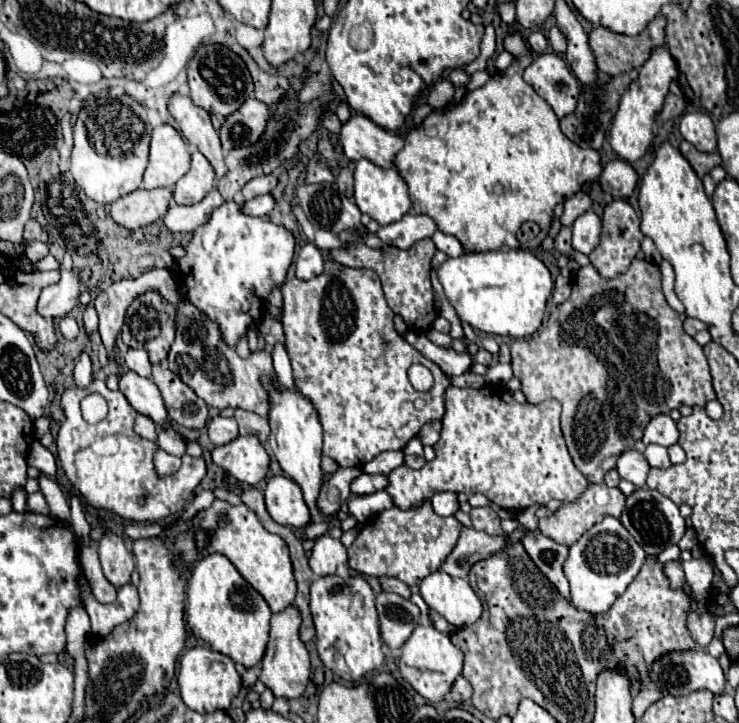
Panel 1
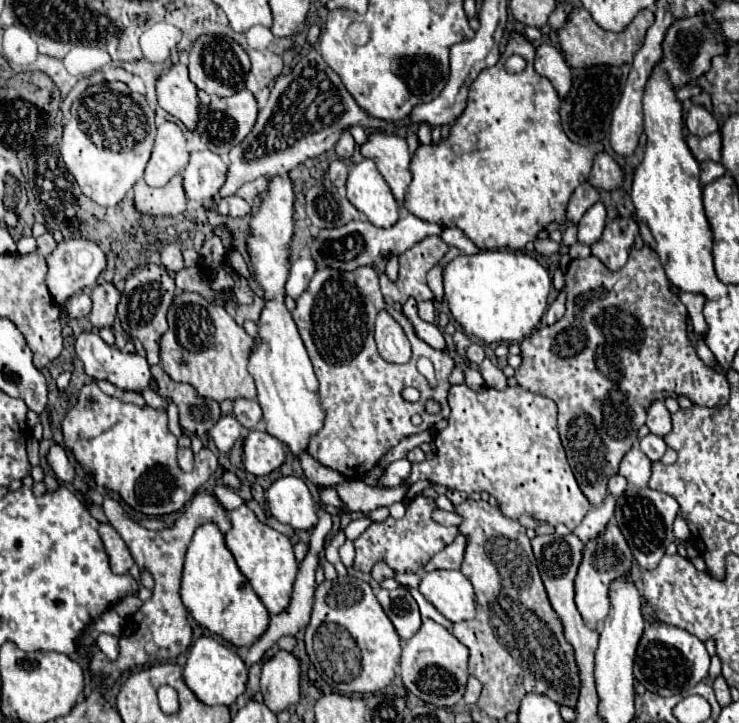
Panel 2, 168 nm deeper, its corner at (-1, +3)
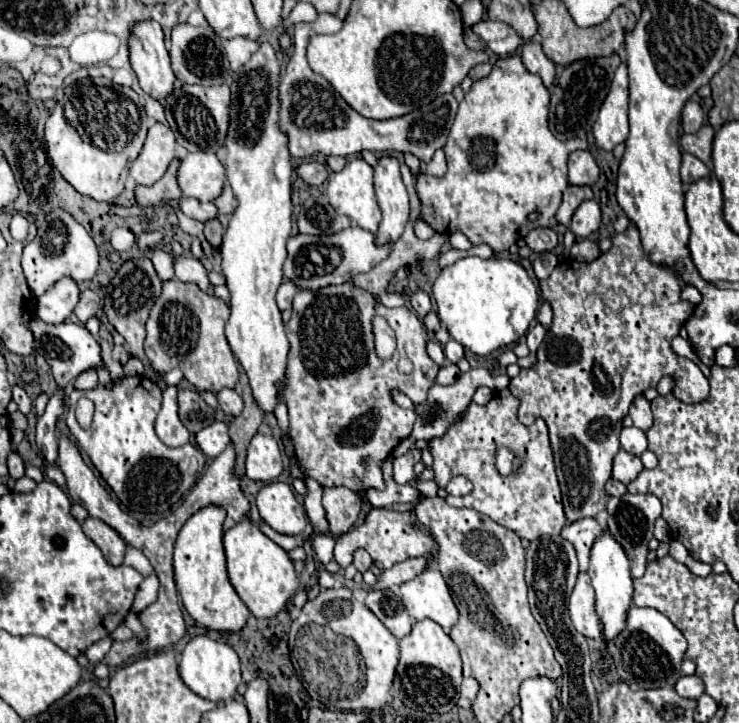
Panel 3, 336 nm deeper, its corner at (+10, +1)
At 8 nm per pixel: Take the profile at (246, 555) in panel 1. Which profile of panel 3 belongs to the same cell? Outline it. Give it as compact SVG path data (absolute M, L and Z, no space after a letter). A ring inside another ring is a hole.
M250 520L226 530L224 548L228 558L230 582L242 602L248 606L248 610L256 618L274 618L280 610L284 610L284 606L294 598L300 588L298 574L288 554L264 532L260 532L260 528L254 526Z

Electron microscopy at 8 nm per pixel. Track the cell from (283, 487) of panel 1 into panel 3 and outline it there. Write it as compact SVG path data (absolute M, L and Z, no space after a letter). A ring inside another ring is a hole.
M284 482L266 484L258 496L258 510L262 520L280 534L296 536L304 534L308 520L304 518L304 506L296 498L294 490Z

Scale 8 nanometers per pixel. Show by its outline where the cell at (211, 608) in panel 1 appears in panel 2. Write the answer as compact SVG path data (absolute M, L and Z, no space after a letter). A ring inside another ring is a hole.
M215 524L199 526L187 548L181 600L199 626L221 636L237 648L253 646L263 636L269 624L267 608L251 588L249 580L237 568L233 554L225 546L223 534Z

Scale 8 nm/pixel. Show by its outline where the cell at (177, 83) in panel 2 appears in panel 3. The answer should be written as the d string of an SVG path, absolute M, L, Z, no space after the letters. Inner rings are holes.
M154 20L136 22L130 28L128 52L142 90L158 100L164 100L172 92L176 76L170 68L170 56L164 48L160 24Z

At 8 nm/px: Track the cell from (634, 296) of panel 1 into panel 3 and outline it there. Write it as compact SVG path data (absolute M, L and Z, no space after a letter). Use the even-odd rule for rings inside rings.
M630 224L620 234L614 234L612 248L606 254L598 256L594 262L560 262L546 280L540 280L540 292L542 298L550 302L554 320L546 332L544 342L538 348L536 366L530 370L520 370L520 374L510 380L508 388L522 402L518 412L520 422L526 424L534 418L544 418L548 424L556 472L562 488L564 514L568 524L572 524L582 518L594 518L600 510L606 508L610 496L606 494L604 484L612 474L614 458L608 448L608 436L612 434L612 430L616 430L614 426L620 426L620 420L628 414L628 406L632 404L636 394L642 394L650 386L656 388L662 376L674 376L674 396L690 404L706 400L710 388L702 370L692 360L680 358L670 346L672 338L678 336L682 324L692 316L694 304L680 298L682 282L678 274L670 266L654 264L646 256L638 236L638 228L634 224Z

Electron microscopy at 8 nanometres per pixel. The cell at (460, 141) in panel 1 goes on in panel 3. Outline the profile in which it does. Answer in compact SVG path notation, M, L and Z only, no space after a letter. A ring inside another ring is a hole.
M520 56L500 58L488 78L476 80L472 90L466 92L458 106L456 120L450 128L446 150L448 170L446 176L434 178L428 174L416 174L416 192L422 202L420 218L424 218L436 232L452 234L462 232L472 244L490 244L494 252L504 254L512 244L524 238L530 230L544 226L556 228L556 210L562 202L562 194L568 188L568 154L572 150L588 149L586 139L574 137L562 142L554 138L548 128L550 94L546 86L530 74ZM536 212L538 220L528 220L528 214Z

